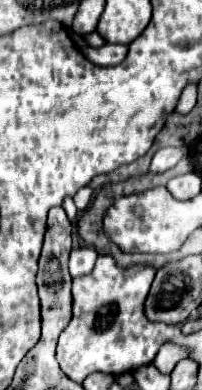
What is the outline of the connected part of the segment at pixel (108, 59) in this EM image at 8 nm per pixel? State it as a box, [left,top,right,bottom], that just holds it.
[79,45,127,67]

